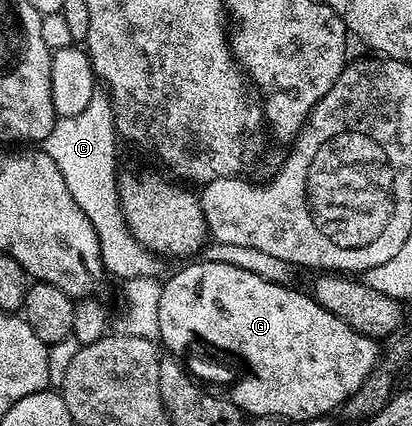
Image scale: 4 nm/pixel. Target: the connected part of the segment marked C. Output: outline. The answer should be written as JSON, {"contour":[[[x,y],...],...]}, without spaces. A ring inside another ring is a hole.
{"contour":[[[96,93],[93,101],[89,101],[84,111],[77,113],[77,117],[56,118],[53,129],[49,137],[44,139],[41,147],[47,152],[49,157],[61,169],[61,177],[65,177],[65,185],[69,188],[69,193],[73,201],[77,201],[77,209],[89,217],[89,225],[93,225],[93,233],[97,233],[97,241],[101,249],[103,258],[103,270],[108,276],[116,275],[120,281],[136,279],[137,277],[159,277],[162,276],[164,260],[156,255],[131,231],[131,226],[127,224],[127,219],[123,215],[123,209],[119,206],[119,176],[121,167],[115,164],[115,114],[111,111],[111,101],[106,94]]]}

